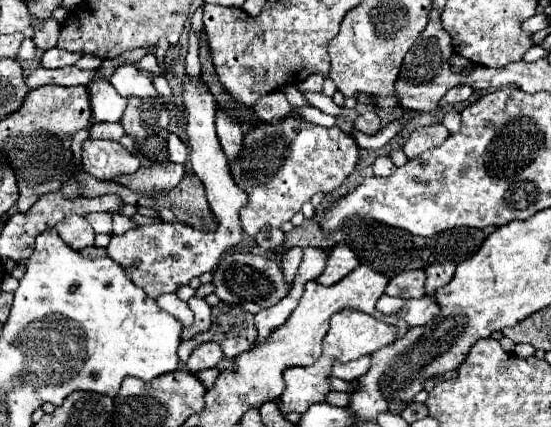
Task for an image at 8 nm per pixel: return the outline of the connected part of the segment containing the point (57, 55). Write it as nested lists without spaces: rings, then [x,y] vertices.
[[[53,47],[43,51],[41,57],[41,67],[45,69],[59,69],[59,67],[67,67],[74,65],[83,55],[81,53],[67,53],[67,51]]]

